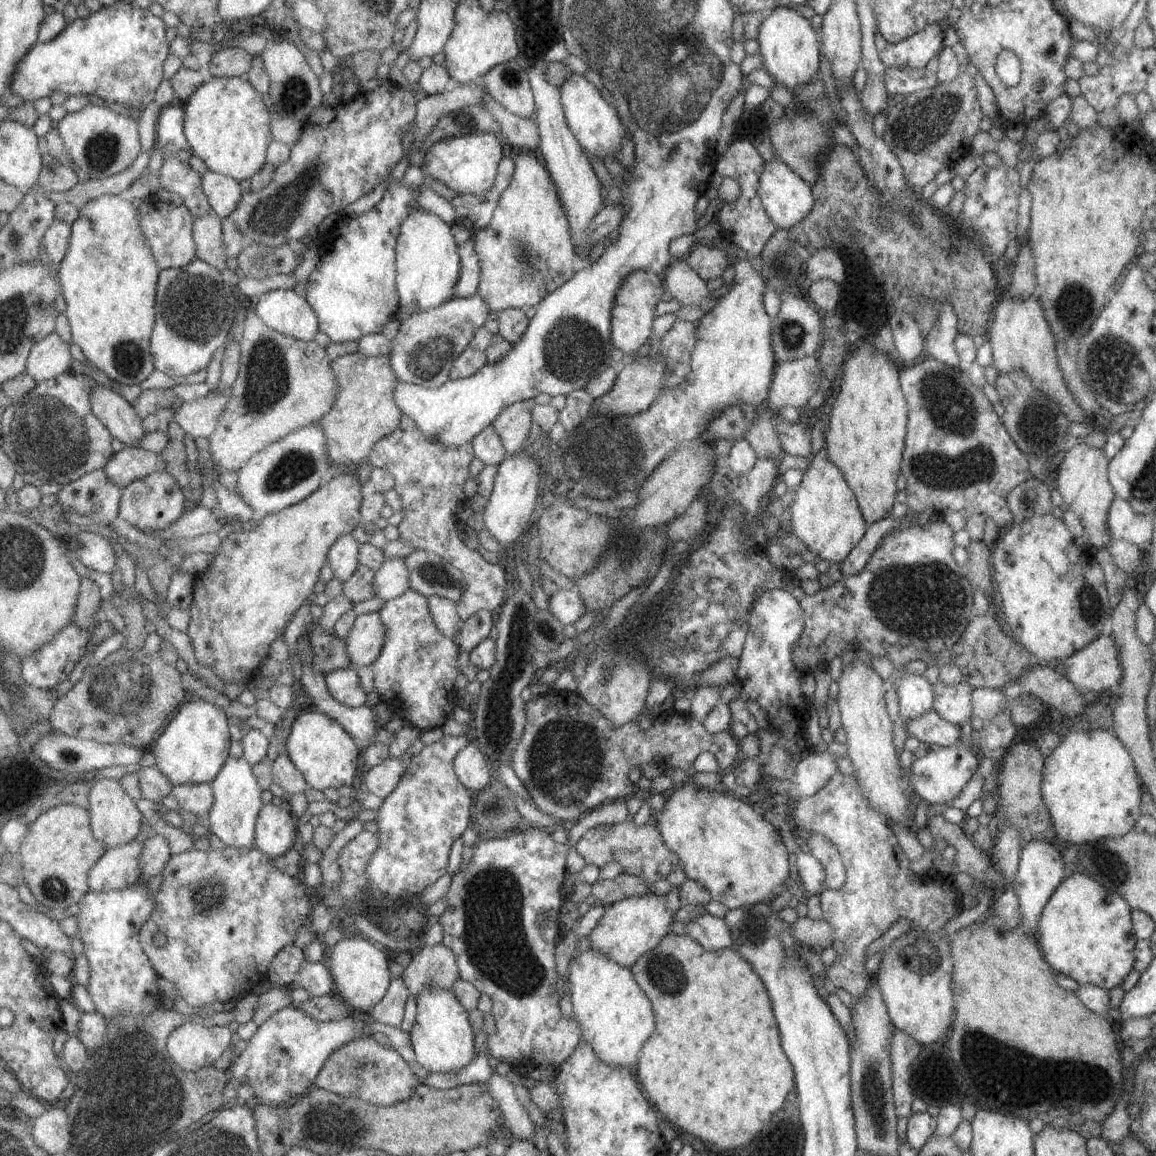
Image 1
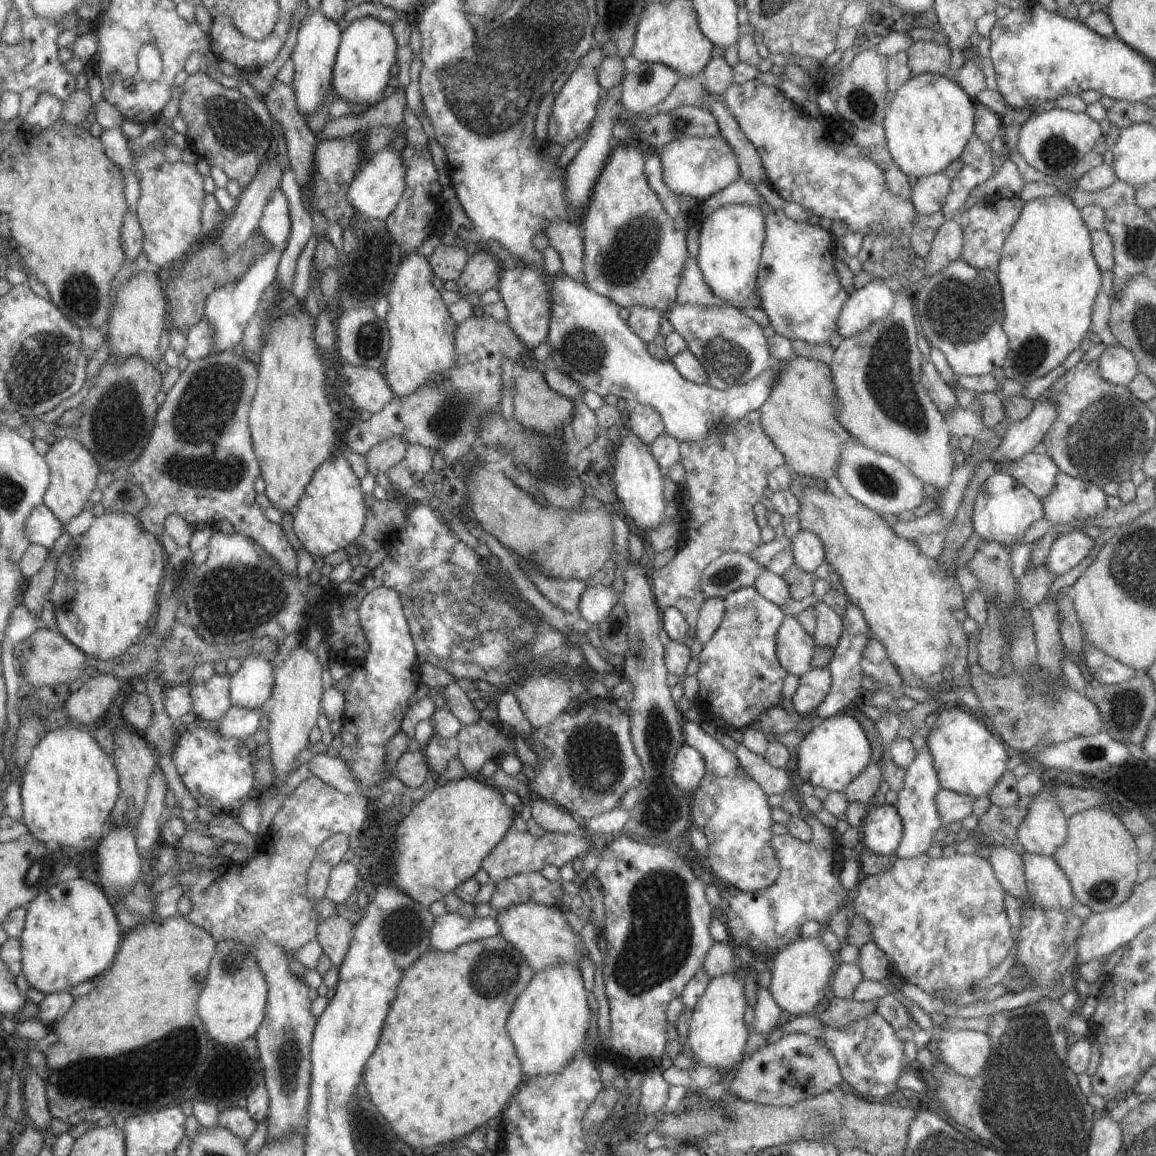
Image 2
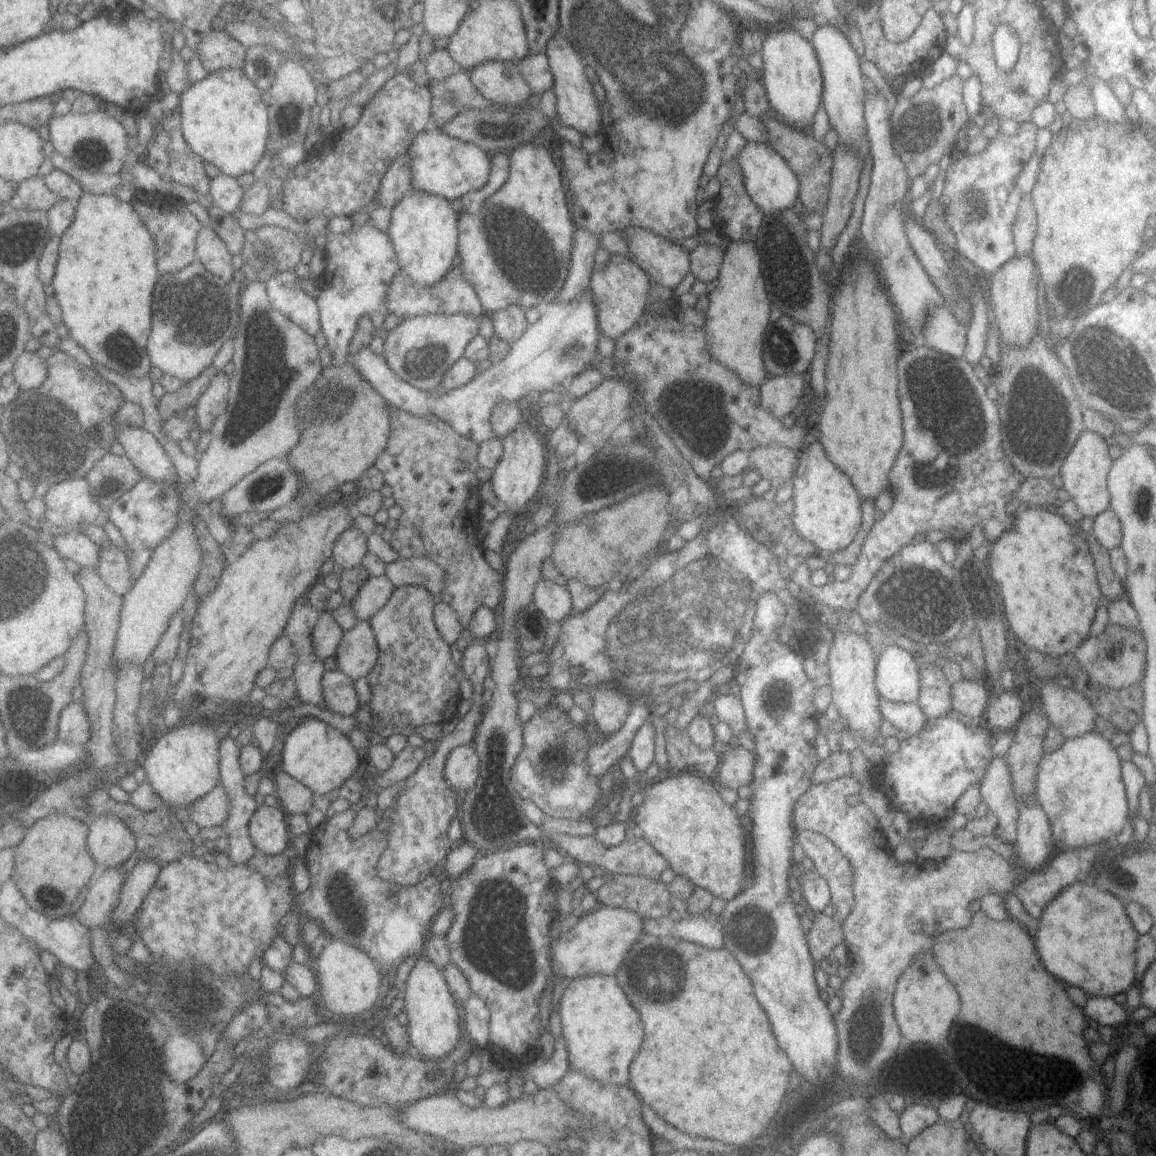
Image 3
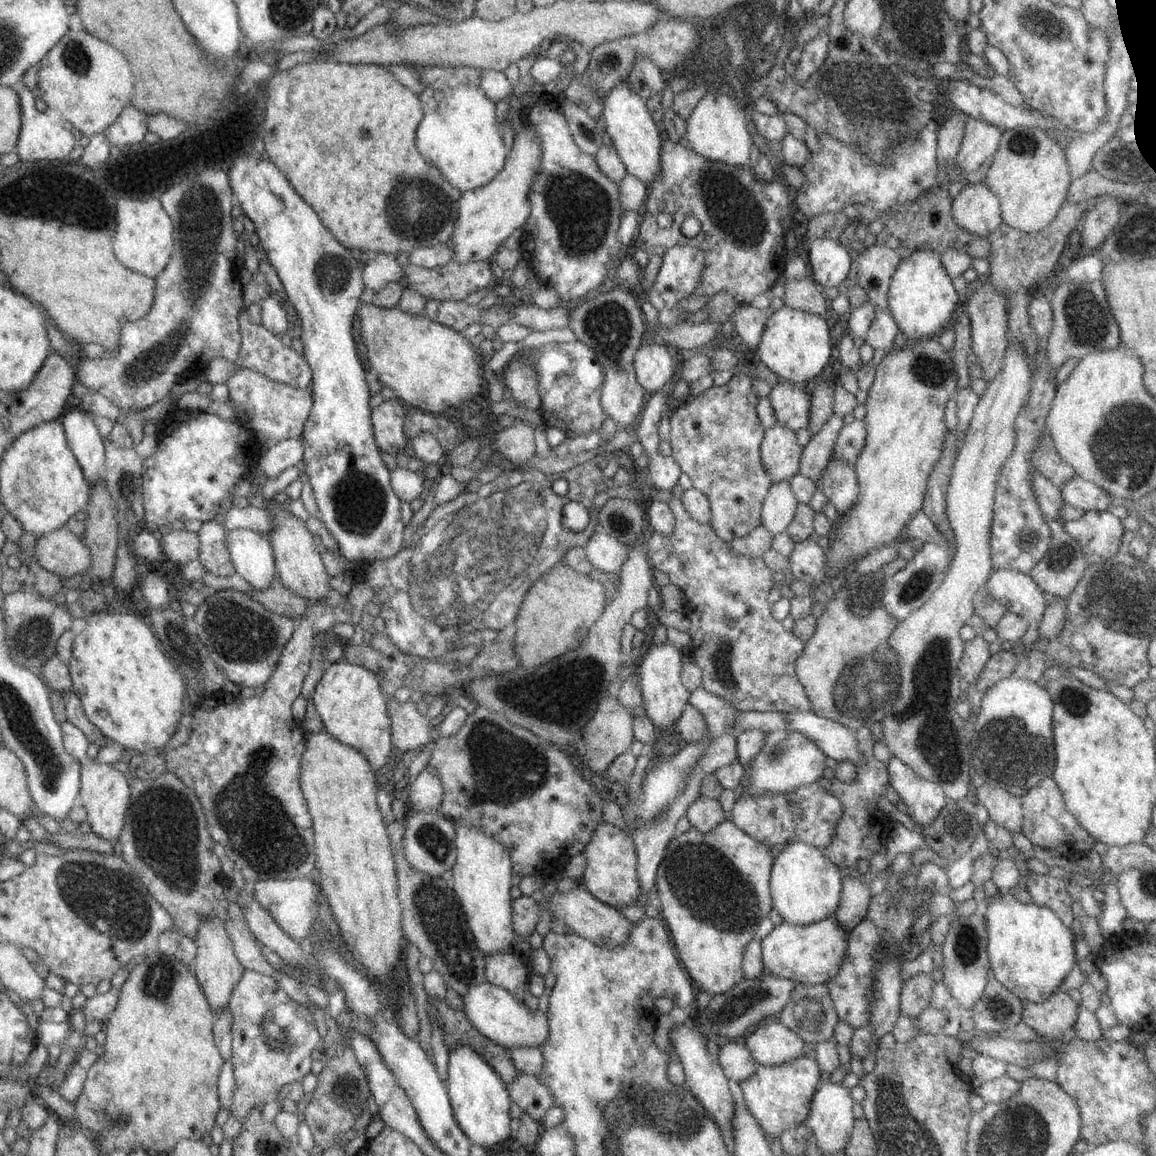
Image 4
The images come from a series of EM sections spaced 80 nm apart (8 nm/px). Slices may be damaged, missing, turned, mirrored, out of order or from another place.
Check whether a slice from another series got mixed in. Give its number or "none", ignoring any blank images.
none

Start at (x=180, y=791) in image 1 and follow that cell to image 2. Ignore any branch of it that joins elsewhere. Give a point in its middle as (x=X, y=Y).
(x=950, y=808)

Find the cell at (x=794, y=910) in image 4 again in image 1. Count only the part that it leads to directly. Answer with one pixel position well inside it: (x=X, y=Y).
(x=427, y=258)

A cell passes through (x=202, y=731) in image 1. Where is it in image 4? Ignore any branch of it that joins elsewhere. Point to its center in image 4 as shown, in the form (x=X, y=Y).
(x=920, y=299)

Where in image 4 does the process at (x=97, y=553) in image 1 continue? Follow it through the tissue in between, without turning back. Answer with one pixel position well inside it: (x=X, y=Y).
(x=1084, y=495)

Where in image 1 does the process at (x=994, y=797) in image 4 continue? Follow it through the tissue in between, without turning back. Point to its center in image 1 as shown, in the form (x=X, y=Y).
(x=209, y=234)

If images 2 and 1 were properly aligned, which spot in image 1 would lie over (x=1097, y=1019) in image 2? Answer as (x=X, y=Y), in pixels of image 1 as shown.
(x=58, y=1019)

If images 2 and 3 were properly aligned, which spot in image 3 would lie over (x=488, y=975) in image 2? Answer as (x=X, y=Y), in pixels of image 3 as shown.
(x=667, y=975)

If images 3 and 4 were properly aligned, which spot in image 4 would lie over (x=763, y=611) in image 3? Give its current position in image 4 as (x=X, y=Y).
(x=390, y=587)

